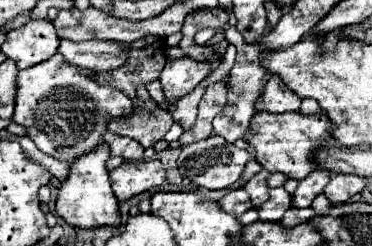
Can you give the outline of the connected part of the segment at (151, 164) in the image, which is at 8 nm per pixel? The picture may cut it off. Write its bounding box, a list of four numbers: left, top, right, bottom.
[109,160,165,200]

